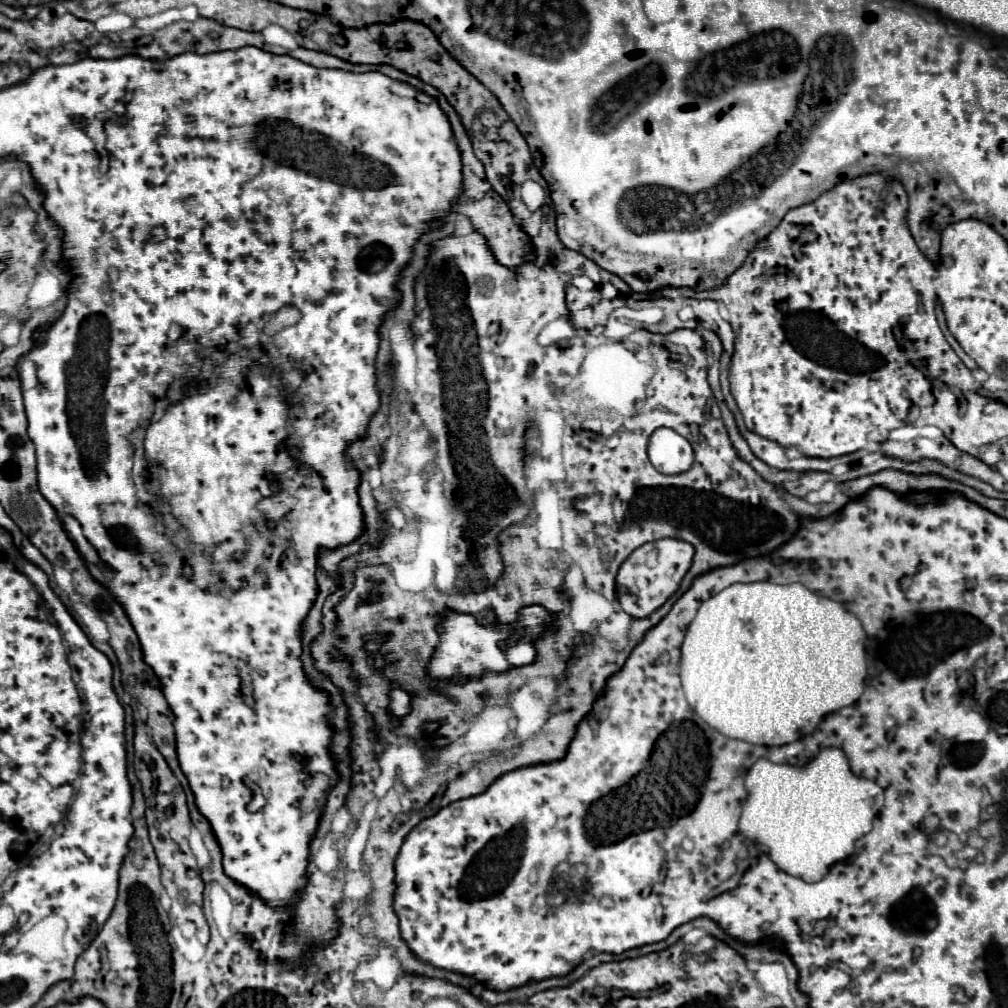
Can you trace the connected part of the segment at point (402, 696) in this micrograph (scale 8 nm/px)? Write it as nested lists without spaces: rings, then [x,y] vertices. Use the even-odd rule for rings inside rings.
[[[398,685],[392,687],[390,697],[392,697],[392,705],[390,705],[390,709],[392,709],[394,715],[400,717],[400,715],[406,715],[406,713],[410,711],[410,705],[408,705],[408,693],[404,693]]]

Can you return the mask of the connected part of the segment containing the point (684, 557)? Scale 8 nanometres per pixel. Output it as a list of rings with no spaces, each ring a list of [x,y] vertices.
[[[658,539],[652,543],[644,543],[628,555],[628,559],[620,565],[616,575],[616,599],[624,613],[630,617],[642,619],[656,611],[666,599],[678,589],[684,573],[692,565],[692,545],[680,543],[678,539]]]

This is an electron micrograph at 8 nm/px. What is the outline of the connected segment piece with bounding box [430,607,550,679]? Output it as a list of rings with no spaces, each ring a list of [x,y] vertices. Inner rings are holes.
[[[526,607],[520,611],[520,625],[526,627],[526,641],[510,645],[508,653],[502,653],[498,649],[498,641],[506,639],[506,629],[496,629],[496,627],[480,627],[476,625],[474,617],[470,615],[456,615],[448,613],[444,619],[444,625],[440,629],[440,647],[434,653],[434,659],[430,661],[430,675],[436,679],[448,679],[454,675],[466,677],[466,675],[480,675],[484,671],[504,671],[512,665],[524,665],[534,659],[534,647],[532,647],[532,637],[540,631],[540,625],[548,621],[550,615],[540,609],[540,607]]]

